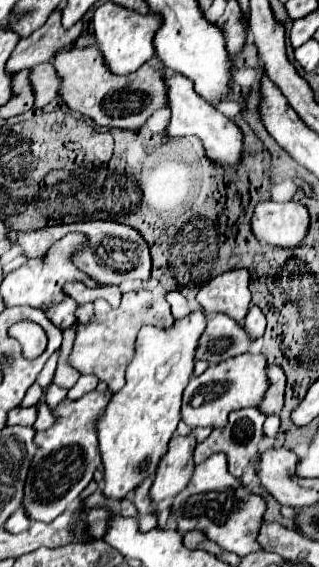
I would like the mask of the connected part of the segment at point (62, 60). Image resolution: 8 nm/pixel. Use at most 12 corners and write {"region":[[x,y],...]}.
{"region":[[98,47],[60,49],[58,95],[104,127],[138,129],[166,107],[152,61],[102,67]]}

